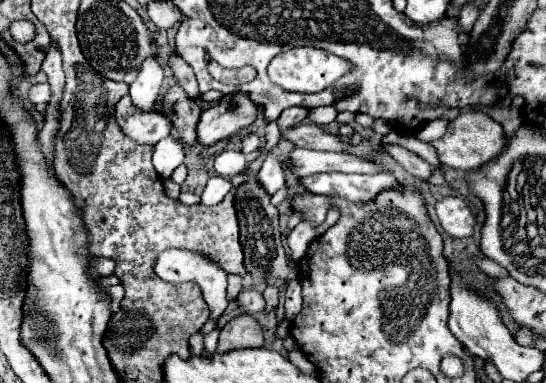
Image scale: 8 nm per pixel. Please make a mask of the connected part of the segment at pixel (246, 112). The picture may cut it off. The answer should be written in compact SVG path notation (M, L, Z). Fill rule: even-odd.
M246 95L222 97L220 103L202 111L196 125L198 143L202 147L210 147L222 139L240 133L244 127L254 123L258 111L260 109Z

